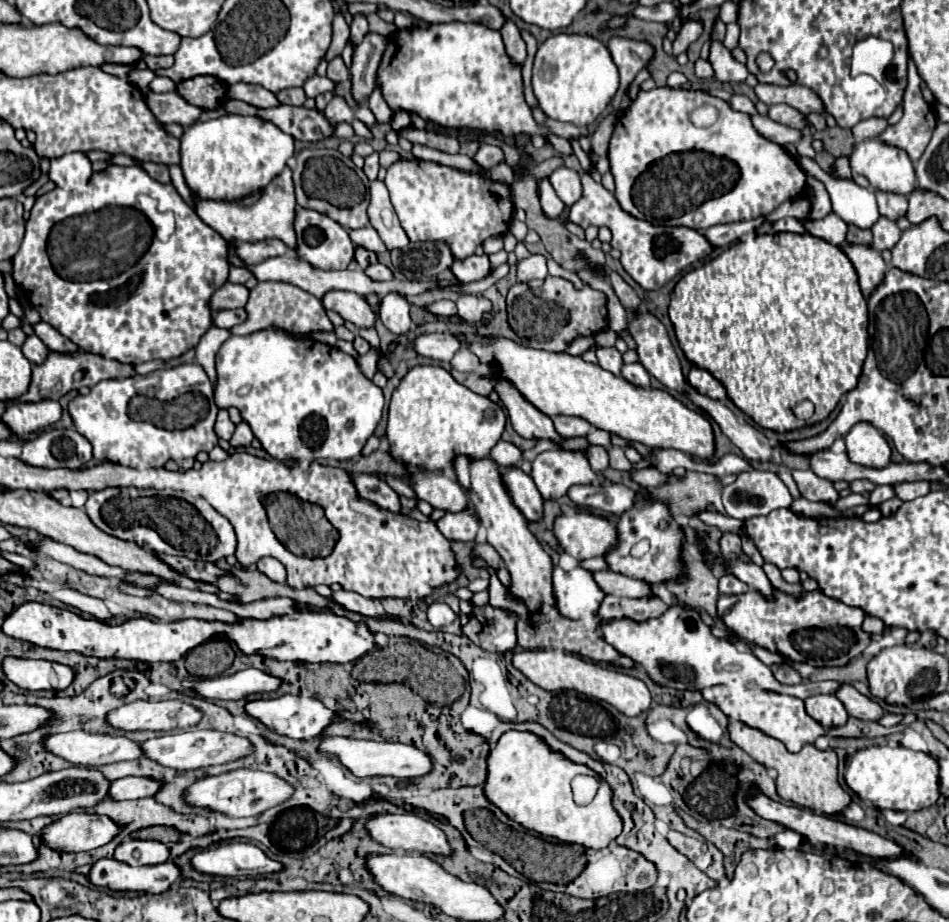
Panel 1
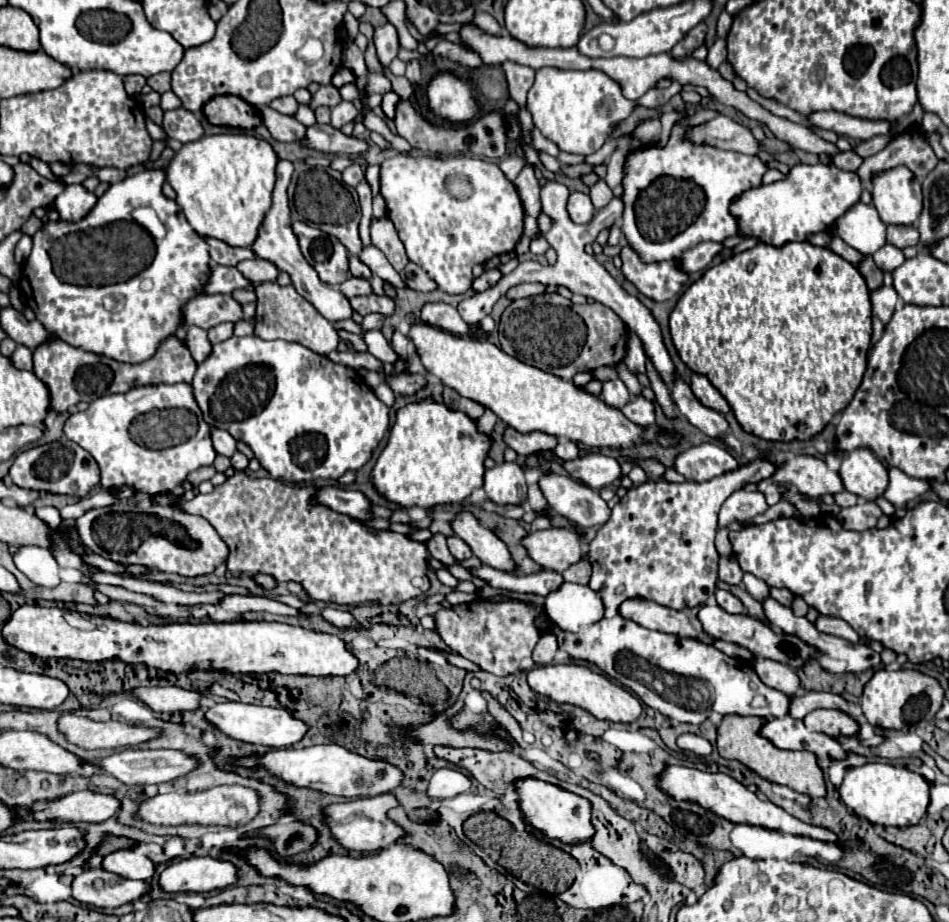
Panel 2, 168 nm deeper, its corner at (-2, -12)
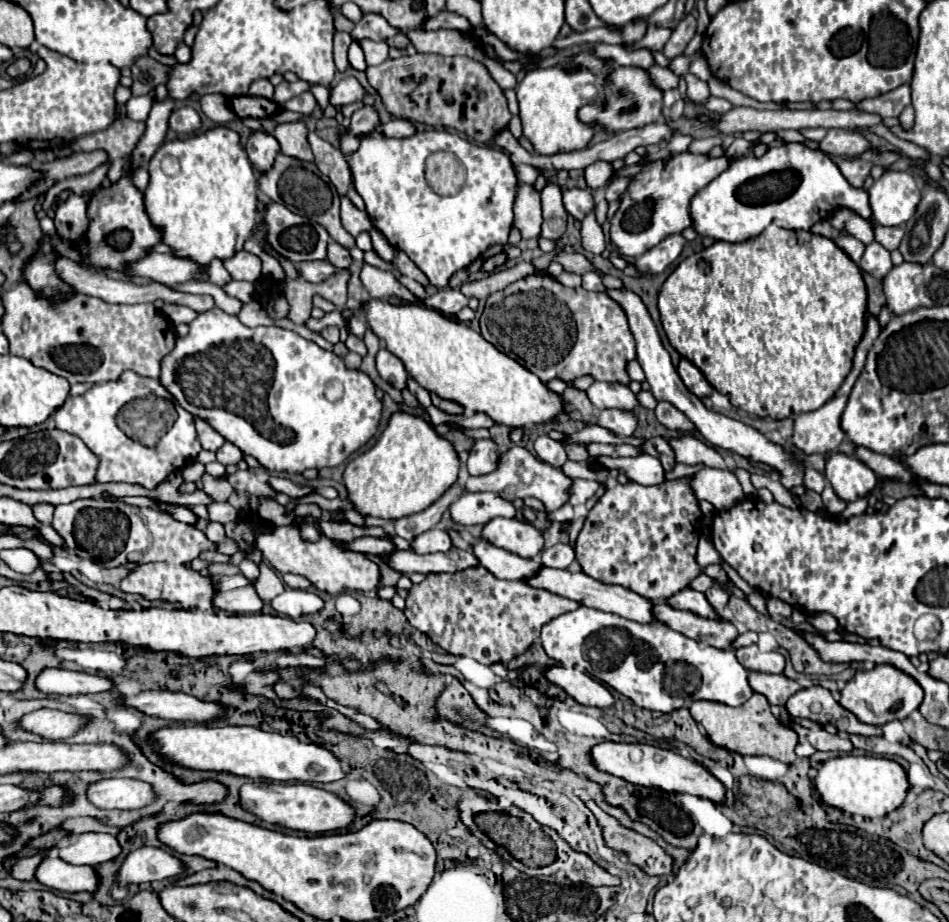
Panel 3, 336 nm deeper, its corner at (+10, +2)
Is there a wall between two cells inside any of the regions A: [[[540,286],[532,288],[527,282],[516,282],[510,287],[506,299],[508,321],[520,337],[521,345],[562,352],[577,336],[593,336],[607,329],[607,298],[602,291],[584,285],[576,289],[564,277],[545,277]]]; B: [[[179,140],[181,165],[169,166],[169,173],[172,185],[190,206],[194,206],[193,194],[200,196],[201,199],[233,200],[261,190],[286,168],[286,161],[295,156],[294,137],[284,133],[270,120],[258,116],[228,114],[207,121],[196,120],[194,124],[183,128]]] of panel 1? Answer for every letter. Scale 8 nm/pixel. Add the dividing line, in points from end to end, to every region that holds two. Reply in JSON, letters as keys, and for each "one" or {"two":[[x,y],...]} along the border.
{"A":"one","B":{"two":[[181,165],[185,184],[193,193]]}}

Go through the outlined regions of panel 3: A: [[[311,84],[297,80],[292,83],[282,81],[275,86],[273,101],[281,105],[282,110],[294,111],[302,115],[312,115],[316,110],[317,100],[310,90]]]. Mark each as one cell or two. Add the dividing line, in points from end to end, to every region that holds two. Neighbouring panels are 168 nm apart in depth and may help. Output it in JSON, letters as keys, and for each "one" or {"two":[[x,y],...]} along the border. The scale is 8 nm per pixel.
{"A":{"two":[[308,90],[286,100],[281,106]]}}

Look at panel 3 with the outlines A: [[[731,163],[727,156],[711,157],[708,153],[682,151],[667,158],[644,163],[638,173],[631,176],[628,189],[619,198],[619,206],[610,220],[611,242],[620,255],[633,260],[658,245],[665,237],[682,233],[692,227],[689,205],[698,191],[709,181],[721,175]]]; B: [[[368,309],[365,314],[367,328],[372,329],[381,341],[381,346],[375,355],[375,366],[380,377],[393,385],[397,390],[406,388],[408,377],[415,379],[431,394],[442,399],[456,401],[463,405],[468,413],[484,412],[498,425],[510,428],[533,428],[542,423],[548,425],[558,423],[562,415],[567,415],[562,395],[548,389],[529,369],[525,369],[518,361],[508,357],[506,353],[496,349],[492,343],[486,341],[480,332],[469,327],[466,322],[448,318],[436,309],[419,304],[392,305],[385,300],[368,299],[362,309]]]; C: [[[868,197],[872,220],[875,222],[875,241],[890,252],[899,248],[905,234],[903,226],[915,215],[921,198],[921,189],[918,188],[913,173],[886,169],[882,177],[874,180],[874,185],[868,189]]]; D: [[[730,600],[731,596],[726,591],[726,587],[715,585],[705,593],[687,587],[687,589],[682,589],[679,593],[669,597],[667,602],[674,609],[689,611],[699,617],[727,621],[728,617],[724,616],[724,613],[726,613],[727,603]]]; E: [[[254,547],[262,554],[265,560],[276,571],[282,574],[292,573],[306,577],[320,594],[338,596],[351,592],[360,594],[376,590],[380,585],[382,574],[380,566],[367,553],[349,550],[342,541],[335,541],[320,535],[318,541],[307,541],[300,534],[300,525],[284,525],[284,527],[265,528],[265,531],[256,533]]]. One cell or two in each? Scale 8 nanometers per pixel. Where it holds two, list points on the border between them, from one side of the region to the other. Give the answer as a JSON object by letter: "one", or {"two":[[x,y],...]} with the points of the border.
{"A":"one","B":{"two":[[382,345],[399,358],[409,376]]},"C":{"two":[[875,224],[883,224],[886,227],[902,226]]},"D":{"two":[[704,593],[708,602],[723,615]]},"E":"one"}

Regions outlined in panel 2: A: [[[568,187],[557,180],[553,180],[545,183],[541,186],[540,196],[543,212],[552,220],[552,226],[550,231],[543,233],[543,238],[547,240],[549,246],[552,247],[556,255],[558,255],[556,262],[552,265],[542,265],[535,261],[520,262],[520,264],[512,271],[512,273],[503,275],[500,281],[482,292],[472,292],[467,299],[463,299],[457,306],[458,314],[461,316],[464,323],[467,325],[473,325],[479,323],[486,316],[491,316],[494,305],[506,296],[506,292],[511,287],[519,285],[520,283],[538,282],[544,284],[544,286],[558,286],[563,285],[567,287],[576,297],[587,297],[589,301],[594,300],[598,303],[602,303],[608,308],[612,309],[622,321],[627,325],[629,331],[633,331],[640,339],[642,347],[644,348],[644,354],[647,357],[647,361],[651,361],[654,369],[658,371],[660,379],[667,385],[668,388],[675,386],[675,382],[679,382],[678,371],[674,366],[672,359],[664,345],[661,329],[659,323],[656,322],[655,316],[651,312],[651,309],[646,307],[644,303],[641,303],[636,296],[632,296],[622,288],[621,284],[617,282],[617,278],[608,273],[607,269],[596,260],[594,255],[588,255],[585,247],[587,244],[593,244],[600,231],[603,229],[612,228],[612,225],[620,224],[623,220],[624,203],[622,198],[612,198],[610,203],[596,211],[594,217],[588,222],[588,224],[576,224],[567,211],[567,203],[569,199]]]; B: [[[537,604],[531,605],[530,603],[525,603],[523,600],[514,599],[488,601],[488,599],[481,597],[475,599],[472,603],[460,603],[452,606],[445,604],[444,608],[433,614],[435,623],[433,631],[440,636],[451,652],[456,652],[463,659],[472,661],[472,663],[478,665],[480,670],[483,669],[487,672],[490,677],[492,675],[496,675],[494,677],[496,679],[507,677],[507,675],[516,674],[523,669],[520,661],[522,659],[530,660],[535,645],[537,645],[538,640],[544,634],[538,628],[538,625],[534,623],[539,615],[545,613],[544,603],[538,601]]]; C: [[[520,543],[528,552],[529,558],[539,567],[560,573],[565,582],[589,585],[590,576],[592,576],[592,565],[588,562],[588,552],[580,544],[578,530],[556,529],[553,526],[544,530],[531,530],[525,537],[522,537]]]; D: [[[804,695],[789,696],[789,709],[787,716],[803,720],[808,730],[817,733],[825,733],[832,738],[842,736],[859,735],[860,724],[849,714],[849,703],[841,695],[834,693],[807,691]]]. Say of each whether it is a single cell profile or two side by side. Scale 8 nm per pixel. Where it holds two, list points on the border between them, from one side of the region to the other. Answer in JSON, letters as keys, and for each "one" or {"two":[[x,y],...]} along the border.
{"A":"one","B":"one","C":{"two":[[587,560],[581,558],[570,564],[560,573]]},"D":{"two":[[848,713],[838,708],[815,708],[802,719]]}}

